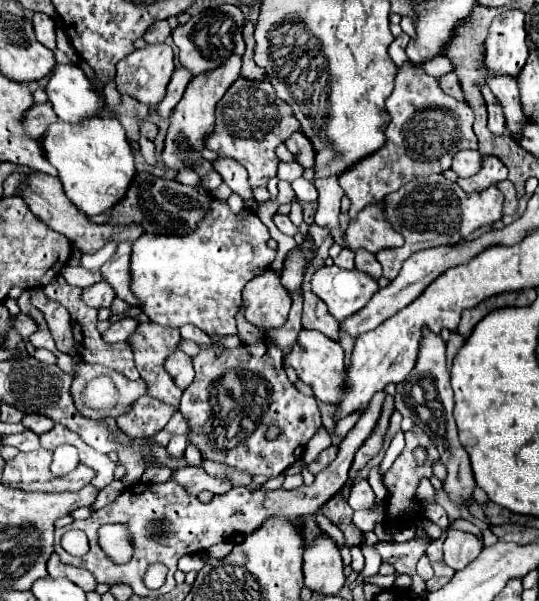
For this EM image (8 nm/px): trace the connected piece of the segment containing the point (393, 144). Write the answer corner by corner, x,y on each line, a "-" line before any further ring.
412,61
398,67
394,91
386,99
386,109
392,117
386,127
386,145
340,177
340,185
350,199
350,219
356,219
358,211
362,211
368,203
384,199
416,177
448,171
456,151
478,149
478,139
472,131
474,113
468,103
446,95
440,89
438,79
426,75
424,69

